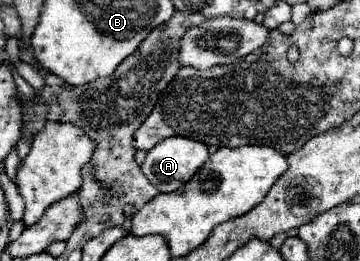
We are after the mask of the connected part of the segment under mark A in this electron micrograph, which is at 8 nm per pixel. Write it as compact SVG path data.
M168 137L156 149L150 149L142 173L160 193L172 193L188 183L208 161L208 147L194 139Z

